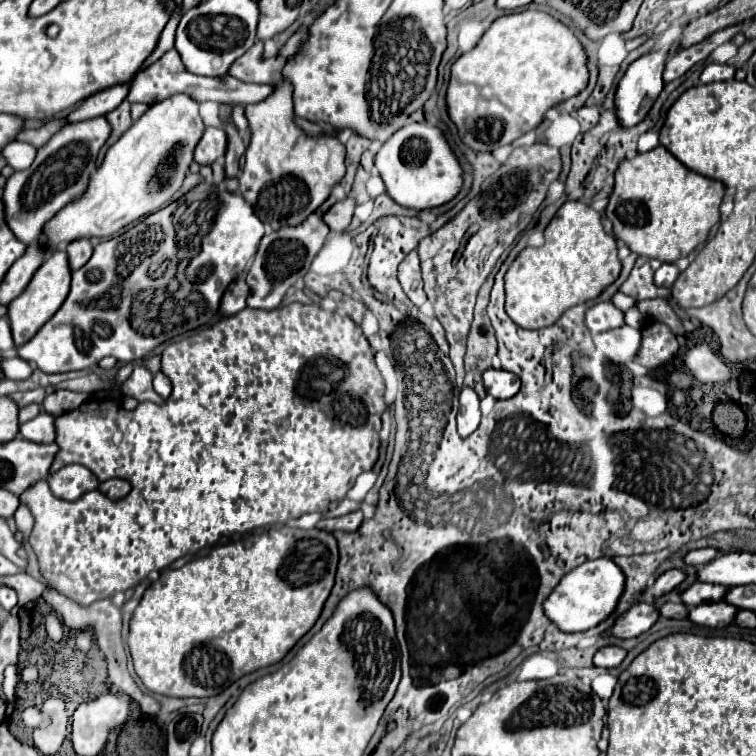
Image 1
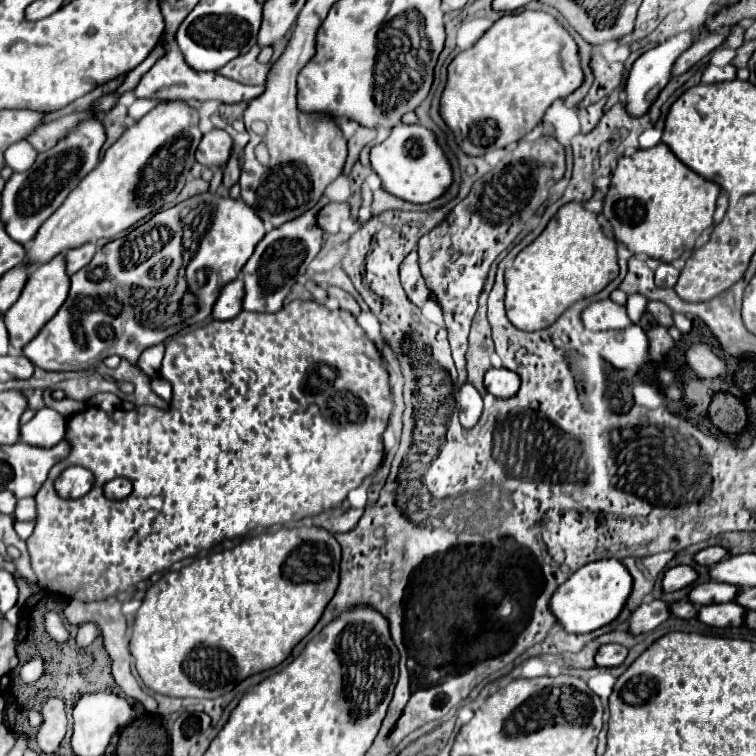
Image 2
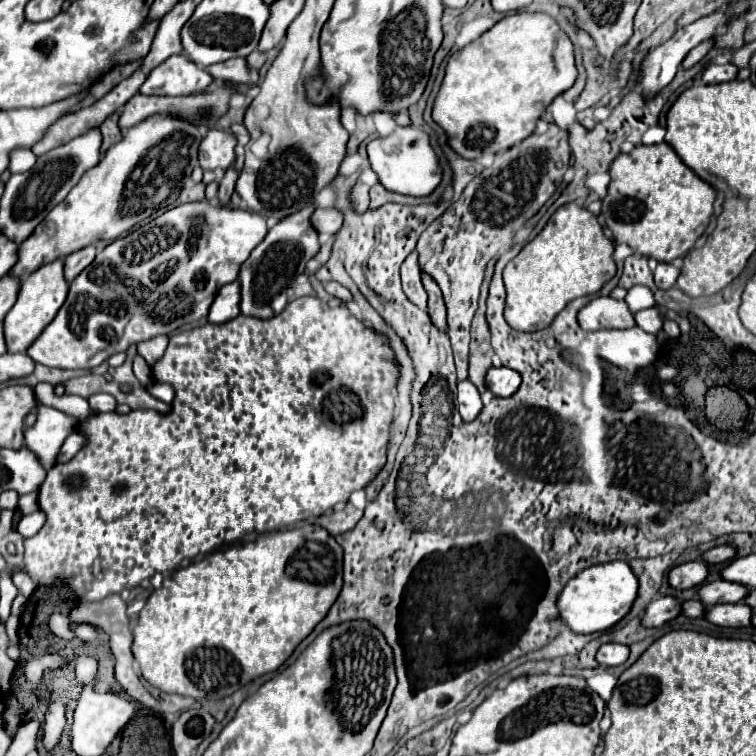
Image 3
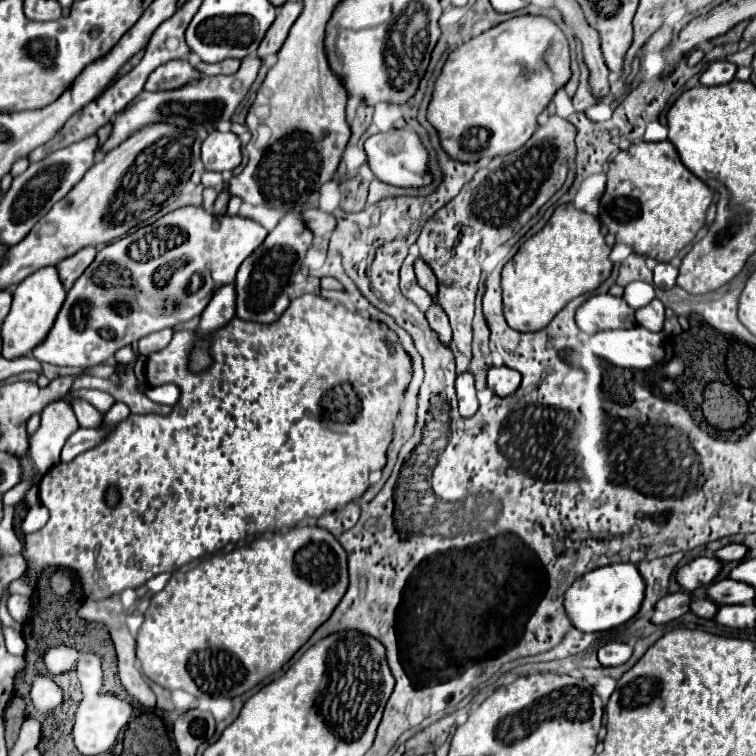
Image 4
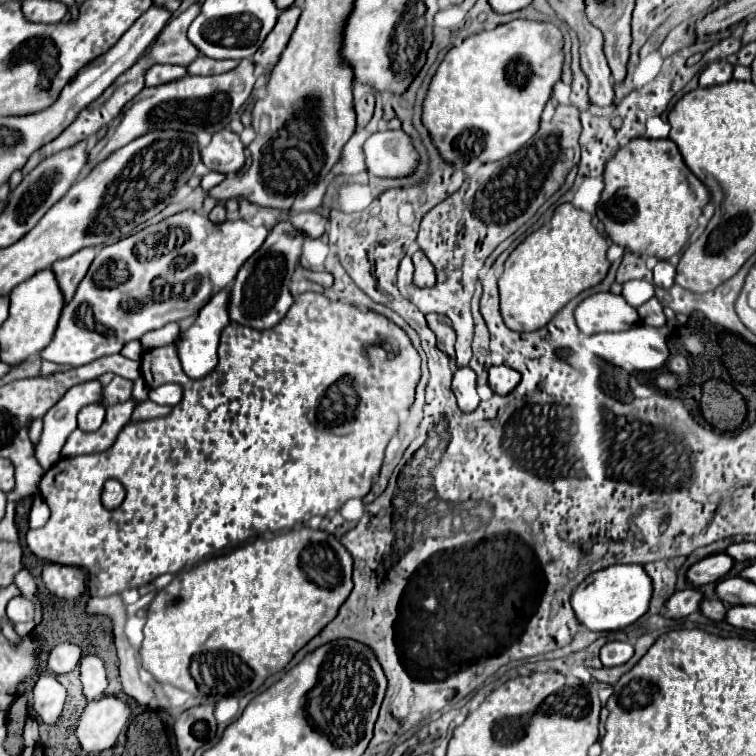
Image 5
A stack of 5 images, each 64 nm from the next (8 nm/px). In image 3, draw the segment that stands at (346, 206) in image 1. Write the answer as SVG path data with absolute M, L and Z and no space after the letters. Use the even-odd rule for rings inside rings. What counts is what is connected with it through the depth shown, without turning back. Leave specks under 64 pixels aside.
M316 208L310 216L310 222L312 226L316 226L316 232L318 234L336 234L342 226L342 214L332 208L332 210L322 210L322 208Z

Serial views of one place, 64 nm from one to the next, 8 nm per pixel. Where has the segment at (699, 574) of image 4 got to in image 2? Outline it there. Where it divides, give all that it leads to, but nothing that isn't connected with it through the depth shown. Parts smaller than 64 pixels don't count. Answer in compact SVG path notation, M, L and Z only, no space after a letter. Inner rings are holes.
M674 566L674 568L666 570L662 588L664 588L664 592L676 592L676 590L686 588L692 582L696 582L696 578L698 578L698 572L692 566Z

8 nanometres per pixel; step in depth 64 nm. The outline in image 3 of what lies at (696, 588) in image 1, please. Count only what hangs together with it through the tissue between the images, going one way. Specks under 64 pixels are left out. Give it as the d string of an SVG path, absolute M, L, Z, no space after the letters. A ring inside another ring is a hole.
M716 580L716 582L708 582L704 584L698 594L700 600L706 606L714 606L714 604L722 604L722 602L742 602L748 596L748 588L736 582L728 582L728 580Z

